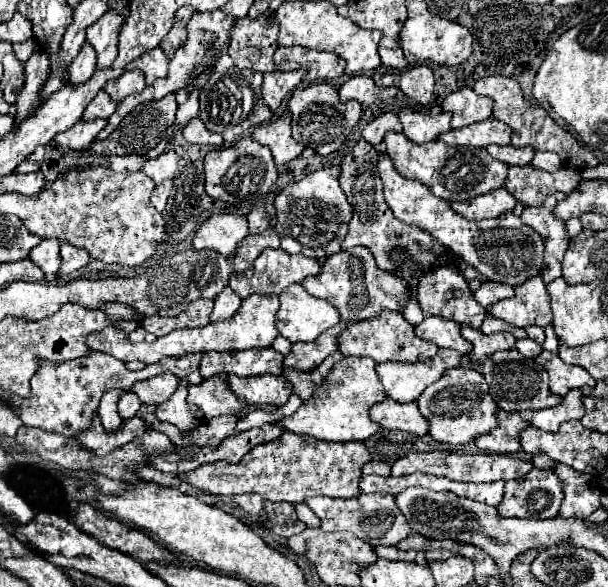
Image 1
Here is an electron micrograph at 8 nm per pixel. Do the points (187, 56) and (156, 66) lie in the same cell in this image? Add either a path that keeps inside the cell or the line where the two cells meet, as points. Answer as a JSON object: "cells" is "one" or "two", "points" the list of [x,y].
{"cells":"two","points":[[152,87],[152,85],[157,80],[160,80],[161,78],[166,78],[168,76],[168,65],[170,62],[170,56]]}

